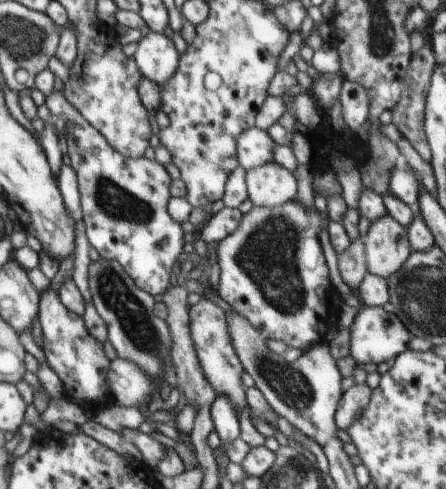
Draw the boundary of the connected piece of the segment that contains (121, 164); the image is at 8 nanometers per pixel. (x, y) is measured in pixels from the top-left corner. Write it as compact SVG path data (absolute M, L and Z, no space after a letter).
M54 90L50 96L46 96L44 104L52 113L53 119L62 118L68 124L65 130L68 158L77 177L81 202L80 216L89 244L100 254L100 259L116 260L143 292L148 292L152 297L166 294L171 286L171 275L177 271L177 261L185 245L185 234L181 224L174 221L167 210L172 181L168 172L155 160L121 156L60 92Z

